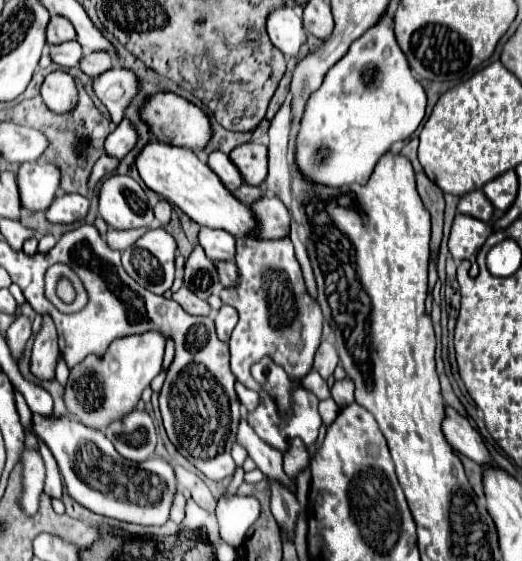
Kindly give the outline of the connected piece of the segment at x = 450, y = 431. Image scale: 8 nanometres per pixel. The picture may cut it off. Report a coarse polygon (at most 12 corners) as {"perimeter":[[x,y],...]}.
{"perimeter":[[450,405],[442,423],[454,449],[476,463],[492,461],[480,435]]}

